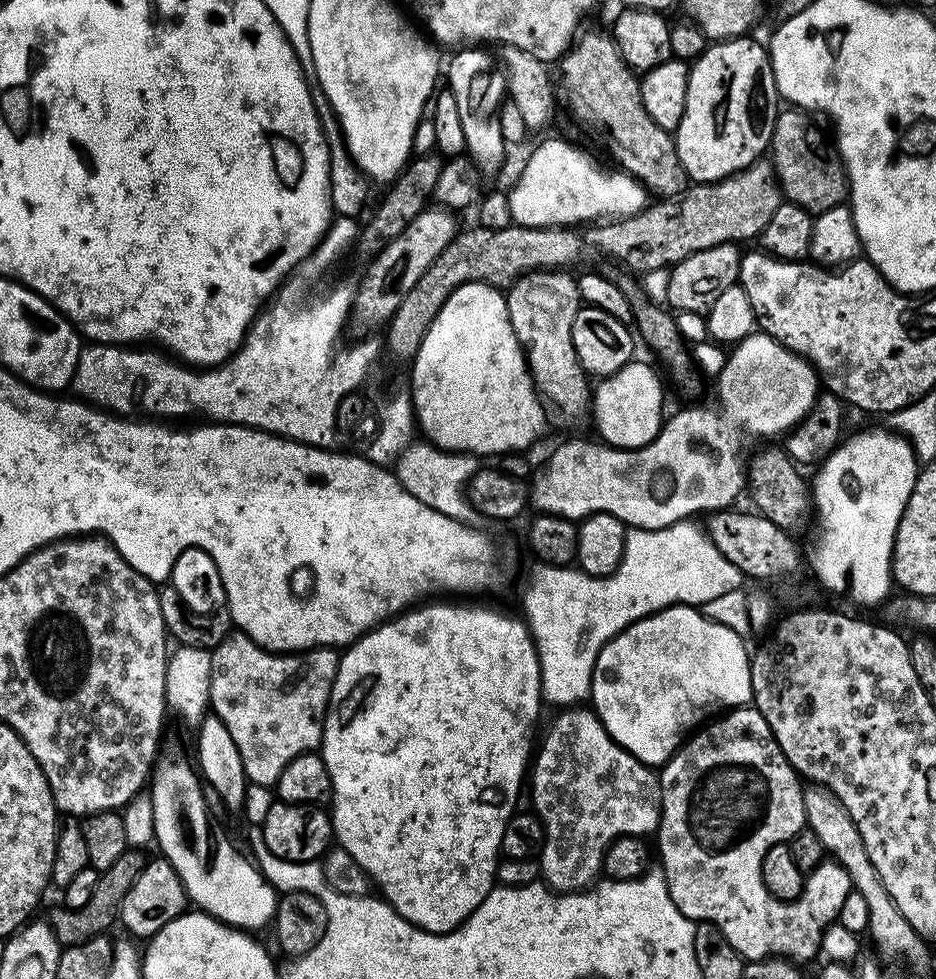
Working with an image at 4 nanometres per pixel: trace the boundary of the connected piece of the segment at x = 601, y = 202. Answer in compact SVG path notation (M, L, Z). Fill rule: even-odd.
M564 140L542 145L521 170L516 185L507 189L512 224L522 228L580 226L576 224L623 218L643 211L650 200L646 187L628 173L615 171L604 172L582 149Z

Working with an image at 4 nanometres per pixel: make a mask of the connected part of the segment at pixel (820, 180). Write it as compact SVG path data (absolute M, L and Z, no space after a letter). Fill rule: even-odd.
M795 106L785 109L777 115L770 145L772 169L776 171L776 183L783 199L811 214L845 203L849 199L848 175L840 153L829 141L828 144L824 141L823 134L812 125L813 117L807 111Z

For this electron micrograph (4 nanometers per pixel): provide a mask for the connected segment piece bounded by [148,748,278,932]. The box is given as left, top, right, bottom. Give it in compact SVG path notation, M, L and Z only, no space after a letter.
M167 748L157 757L150 774L148 795L153 806L153 832L163 859L174 866L183 884L187 899L197 909L210 913L216 920L247 932L256 932L273 921L278 903L278 893L259 872L255 863L233 846L223 828L210 816L202 784L187 758L176 748Z

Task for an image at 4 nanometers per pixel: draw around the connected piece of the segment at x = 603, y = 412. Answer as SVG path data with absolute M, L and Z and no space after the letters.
M630 362L613 376L605 376L590 396L590 417L603 443L613 448L641 448L660 433L666 419L664 388L648 364Z

